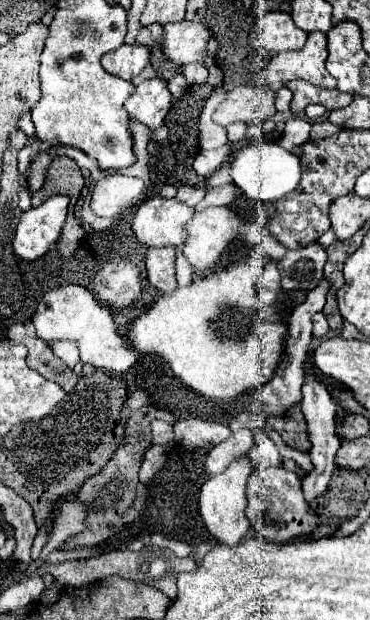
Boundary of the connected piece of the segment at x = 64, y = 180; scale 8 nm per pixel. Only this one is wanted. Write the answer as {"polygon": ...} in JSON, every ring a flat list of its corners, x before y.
{"polygon":[[53,158,49,166,49,180,45,186,35,194,35,206,41,204,51,194,67,194,73,202,79,198,79,192,85,184,79,166,71,158]]}

